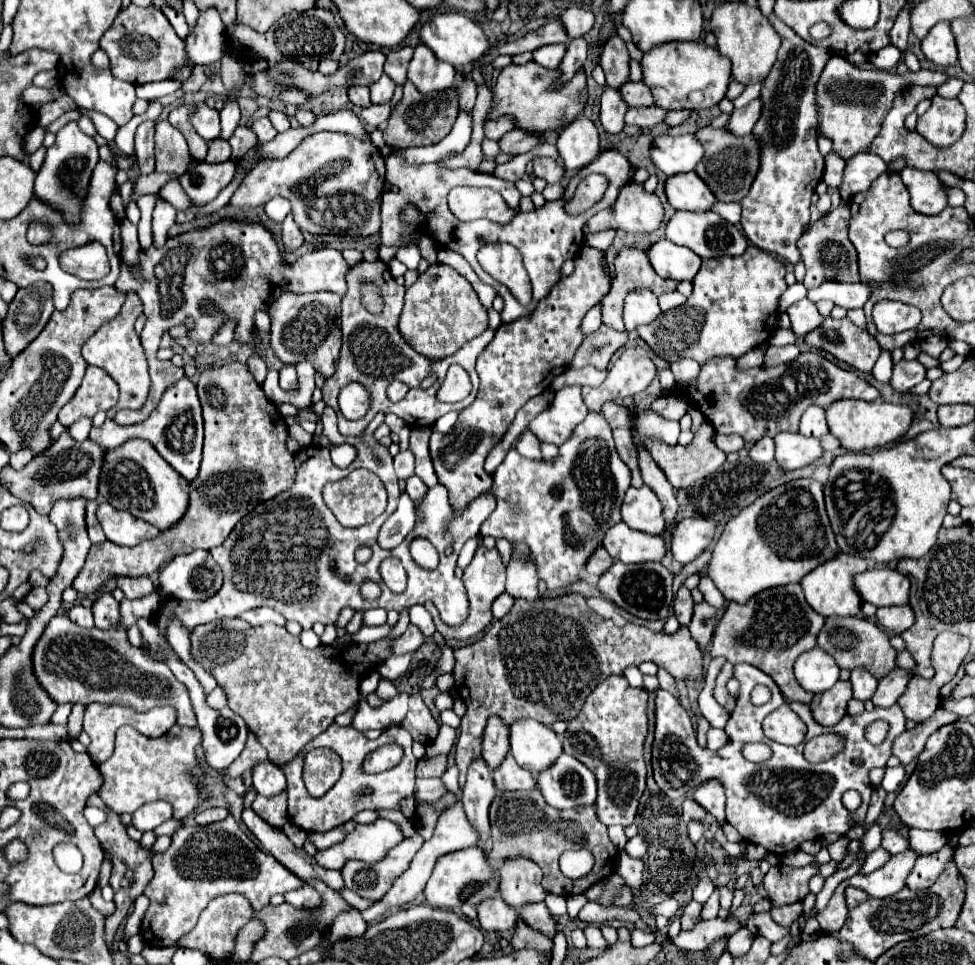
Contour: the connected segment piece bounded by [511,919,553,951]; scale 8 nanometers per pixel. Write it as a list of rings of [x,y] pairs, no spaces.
[[[523,919],[517,921],[517,927],[513,931],[513,937],[511,937],[511,947],[513,949],[523,949],[523,947],[529,947],[529,949],[551,949],[553,941],[549,937],[545,937],[541,931],[529,927]]]

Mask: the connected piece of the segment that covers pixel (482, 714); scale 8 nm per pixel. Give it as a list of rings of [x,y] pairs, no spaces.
[[[563,595],[563,597],[539,597],[535,601],[517,599],[513,611],[509,611],[503,619],[493,621],[489,631],[475,643],[455,649],[455,689],[463,695],[463,703],[467,705],[467,713],[461,721],[461,733],[457,743],[457,767],[459,767],[459,785],[465,785],[465,773],[469,763],[481,755],[481,739],[483,727],[489,715],[499,715],[507,725],[517,719],[531,717],[543,725],[553,725],[555,721],[571,721],[581,711],[587,695],[603,683],[609,675],[621,675],[629,665],[641,665],[643,661],[653,661],[659,667],[667,669],[673,679],[687,679],[693,683],[703,683],[703,653],[699,645],[691,639],[689,629],[683,625],[677,633],[657,633],[643,625],[625,623],[617,627],[613,621],[599,617],[589,609],[585,597],[581,595]]]

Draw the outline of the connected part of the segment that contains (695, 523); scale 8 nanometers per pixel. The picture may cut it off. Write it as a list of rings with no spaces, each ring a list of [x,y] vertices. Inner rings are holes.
[[[683,519],[673,527],[671,541],[669,541],[669,551],[675,561],[679,563],[689,563],[693,561],[713,539],[715,533],[715,523],[707,519]]]

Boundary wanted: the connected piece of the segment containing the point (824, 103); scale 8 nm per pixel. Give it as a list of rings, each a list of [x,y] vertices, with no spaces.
[[[833,55],[823,69],[819,79],[817,95],[819,95],[819,131],[833,141],[833,149],[843,157],[849,159],[851,155],[861,153],[871,145],[875,135],[881,129],[881,123],[891,109],[891,101],[895,91],[910,85],[935,85],[939,87],[947,81],[945,73],[939,71],[907,71],[905,75],[889,73],[889,71],[863,71],[845,61],[841,55]]]

